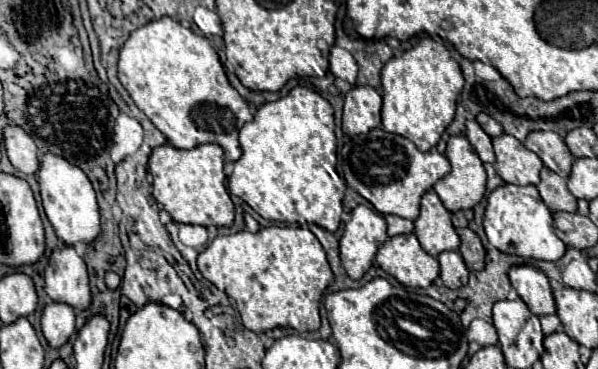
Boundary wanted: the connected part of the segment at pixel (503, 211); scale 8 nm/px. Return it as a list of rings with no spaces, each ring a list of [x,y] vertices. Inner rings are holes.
[[[500,185],[488,195],[488,205],[484,213],[484,229],[488,241],[502,253],[532,257],[544,261],[558,261],[566,253],[566,245],[558,239],[554,229],[554,219],[550,209],[544,205],[538,189],[534,185]]]

